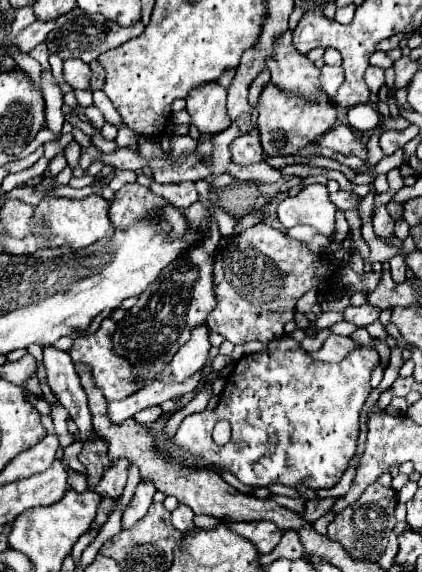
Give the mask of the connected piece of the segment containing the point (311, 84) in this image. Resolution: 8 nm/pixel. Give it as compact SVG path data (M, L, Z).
M291 30L275 38L273 54L267 58L271 82L297 96L313 100L321 90L319 70L291 42Z

